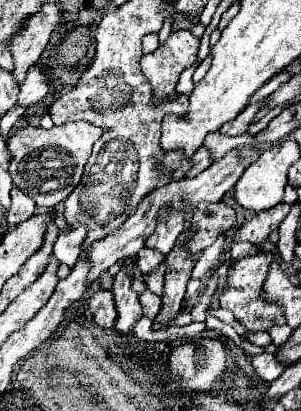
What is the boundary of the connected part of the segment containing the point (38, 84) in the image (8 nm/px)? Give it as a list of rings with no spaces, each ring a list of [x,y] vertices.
[[[39,64],[31,66],[27,70],[27,78],[21,82],[21,94],[19,94],[19,106],[27,108],[27,106],[33,106],[37,104],[39,100],[45,98],[45,94],[49,92],[49,86],[47,86],[47,78],[41,70]]]

